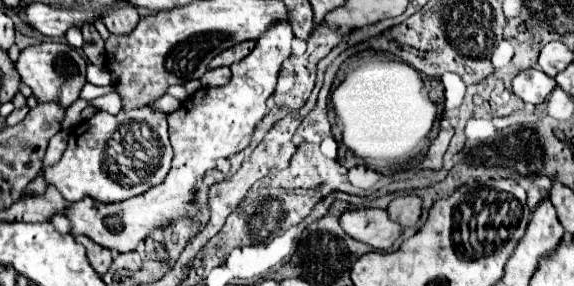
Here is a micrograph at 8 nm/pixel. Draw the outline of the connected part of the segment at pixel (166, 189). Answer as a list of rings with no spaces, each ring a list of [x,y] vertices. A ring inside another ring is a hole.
[[[274,22],[256,42],[256,48],[240,62],[230,66],[232,78],[218,88],[200,88],[188,96],[182,106],[168,116],[168,132],[174,148],[172,168],[166,180],[148,192],[122,202],[102,204],[90,196],[66,206],[64,216],[70,220],[70,234],[84,234],[100,246],[116,252],[130,252],[140,240],[148,238],[152,228],[160,228],[166,220],[180,216],[194,216],[196,206],[192,198],[194,184],[206,170],[216,166],[218,158],[226,158],[244,150],[250,144],[254,126],[266,116],[266,100],[274,92],[282,62],[290,56],[292,30],[286,22]]]

